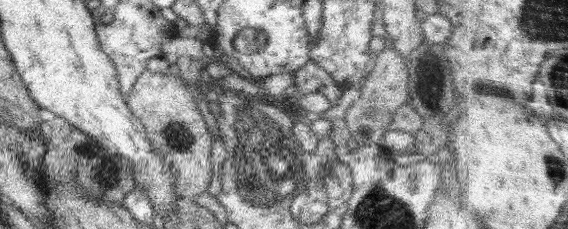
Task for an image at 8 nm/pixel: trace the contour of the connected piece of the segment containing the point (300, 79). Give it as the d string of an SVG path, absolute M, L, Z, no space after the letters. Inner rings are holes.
M309 60L304 67L293 72L297 90L302 93L322 93L332 106L337 105L342 95L343 86L338 85L331 75L315 61Z

